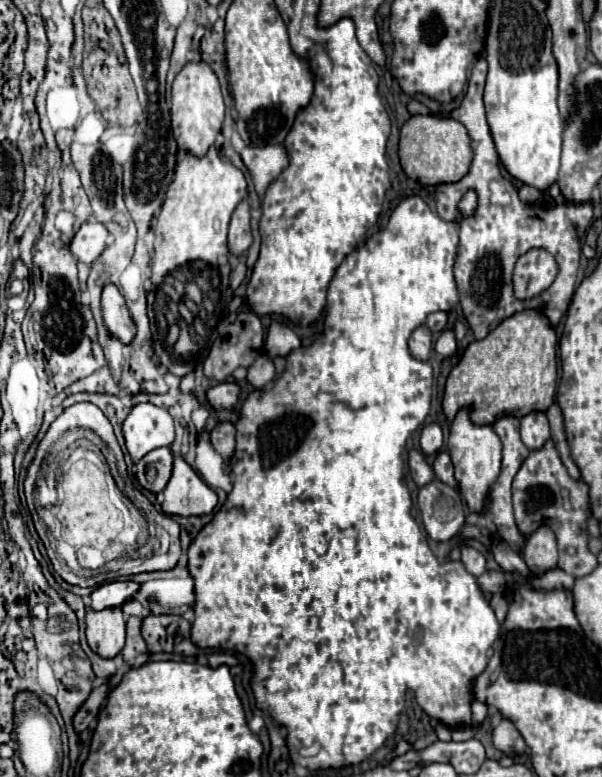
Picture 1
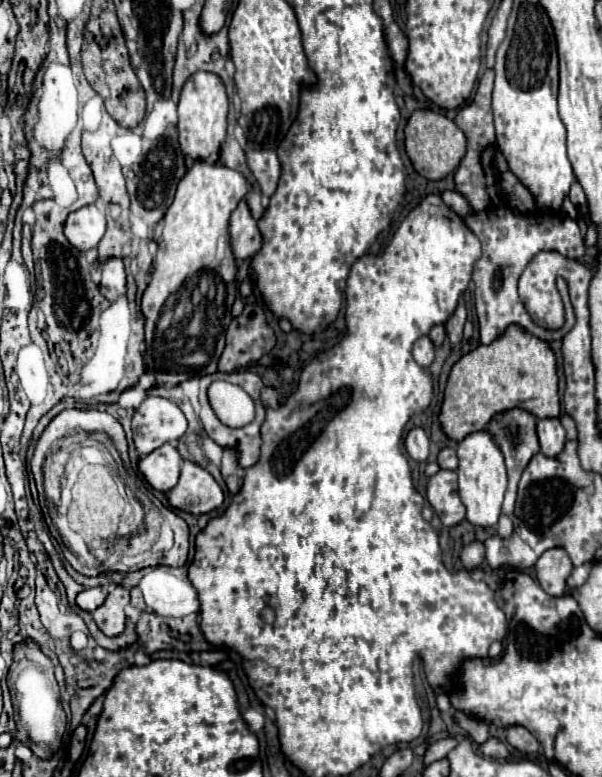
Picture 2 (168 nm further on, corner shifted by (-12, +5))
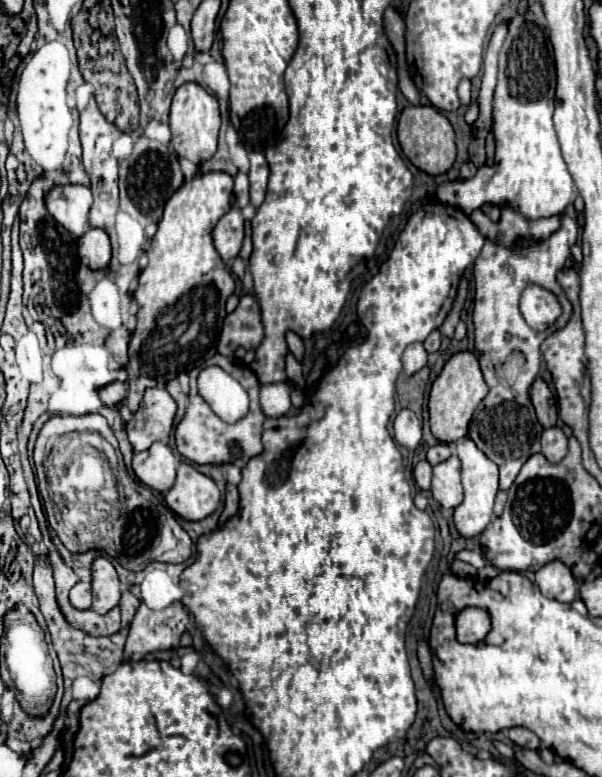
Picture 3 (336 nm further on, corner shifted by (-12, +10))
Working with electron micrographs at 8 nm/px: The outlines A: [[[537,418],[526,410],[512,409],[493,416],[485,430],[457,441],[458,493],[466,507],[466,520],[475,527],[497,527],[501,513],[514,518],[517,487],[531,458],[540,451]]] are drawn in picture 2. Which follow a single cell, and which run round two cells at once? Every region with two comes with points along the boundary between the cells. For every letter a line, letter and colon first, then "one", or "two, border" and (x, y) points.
A: two, border (485, 430), (499, 447), (505, 463), (507, 486), (501, 506), (502, 512)

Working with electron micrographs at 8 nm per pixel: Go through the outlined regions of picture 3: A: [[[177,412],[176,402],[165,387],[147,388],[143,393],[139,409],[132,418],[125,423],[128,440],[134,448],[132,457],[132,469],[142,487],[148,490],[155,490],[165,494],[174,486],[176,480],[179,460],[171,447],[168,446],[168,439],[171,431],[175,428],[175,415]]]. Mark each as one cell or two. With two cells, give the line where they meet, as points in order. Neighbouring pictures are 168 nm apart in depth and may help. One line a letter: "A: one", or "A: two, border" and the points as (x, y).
A: two, border (167, 442), (157, 441), (143, 450), (134, 452)

